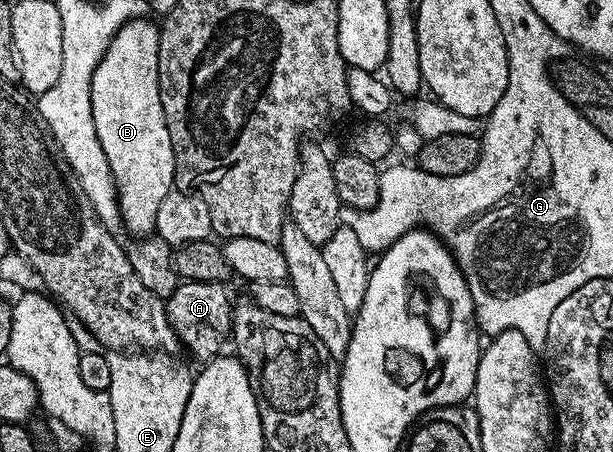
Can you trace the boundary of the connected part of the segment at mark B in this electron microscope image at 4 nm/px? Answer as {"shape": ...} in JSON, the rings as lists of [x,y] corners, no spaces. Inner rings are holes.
{"shape":[[[135,18],[119,29],[90,83],[93,127],[113,173],[124,228],[135,237],[154,232],[157,210],[175,182],[175,156],[160,99],[160,33],[158,24],[147,20]]]}

